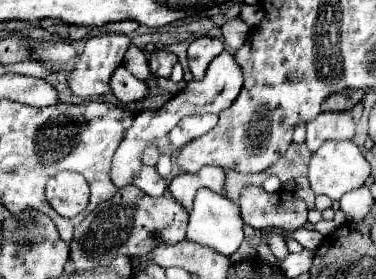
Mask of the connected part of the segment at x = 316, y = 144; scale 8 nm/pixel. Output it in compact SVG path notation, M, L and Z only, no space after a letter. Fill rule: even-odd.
M322 112L306 124L306 146L316 152L326 140L350 140L354 128L350 112Z

